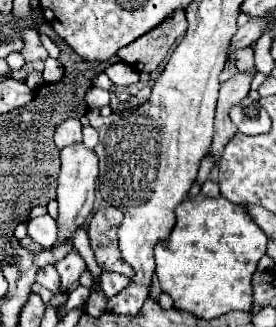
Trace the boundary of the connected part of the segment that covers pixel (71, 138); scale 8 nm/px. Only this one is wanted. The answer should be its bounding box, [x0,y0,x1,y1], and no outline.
[54,118,82,148]

